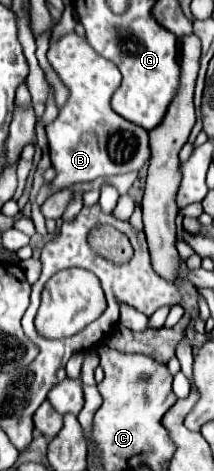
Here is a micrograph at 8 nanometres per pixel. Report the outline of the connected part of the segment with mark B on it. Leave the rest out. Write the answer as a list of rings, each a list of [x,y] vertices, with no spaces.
[[[75,32],[63,36],[59,42],[51,42],[51,48],[47,52],[47,60],[57,72],[59,80],[69,88],[69,98],[59,110],[59,116],[47,124],[47,138],[49,138],[49,154],[51,164],[57,172],[55,180],[51,182],[51,194],[59,192],[61,188],[79,184],[79,182],[91,182],[95,178],[109,178],[117,174],[127,172],[139,172],[147,160],[149,160],[149,144],[147,144],[147,132],[127,120],[123,120],[119,114],[111,108],[111,96],[115,88],[121,84],[121,72],[111,64],[107,58],[99,56],[87,42],[85,36],[77,36]]]

